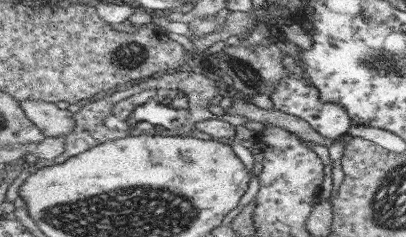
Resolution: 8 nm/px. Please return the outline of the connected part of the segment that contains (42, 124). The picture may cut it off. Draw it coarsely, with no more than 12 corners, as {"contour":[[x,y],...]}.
{"contour":[[22,100],[20,106],[46,138],[70,134],[74,114],[56,103]]}

